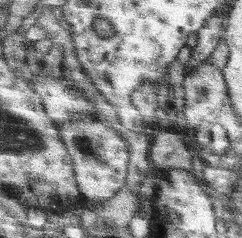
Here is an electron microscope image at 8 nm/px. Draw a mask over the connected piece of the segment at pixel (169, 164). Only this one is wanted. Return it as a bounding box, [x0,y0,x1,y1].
[150,133,191,170]

